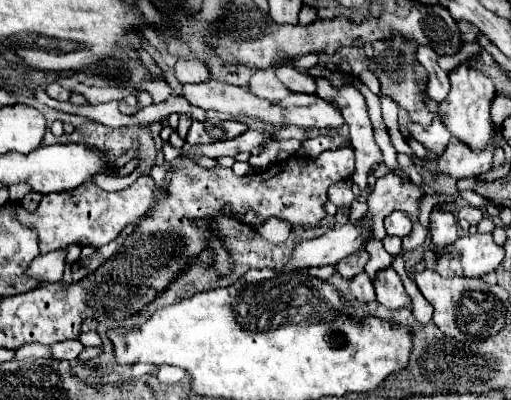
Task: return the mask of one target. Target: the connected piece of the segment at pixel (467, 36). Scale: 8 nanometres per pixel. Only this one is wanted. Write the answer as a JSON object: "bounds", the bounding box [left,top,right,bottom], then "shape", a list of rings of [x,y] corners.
{"bounds":[458,20,480,44],"shape":[[[458,20],[458,28],[462,30],[462,44],[470,44],[470,42],[478,40],[480,30],[474,24],[470,24],[466,20]]]}

